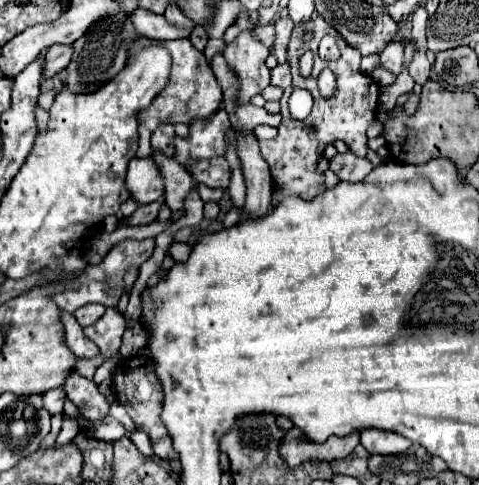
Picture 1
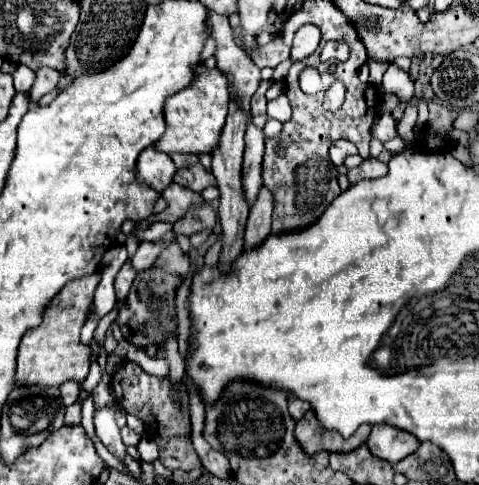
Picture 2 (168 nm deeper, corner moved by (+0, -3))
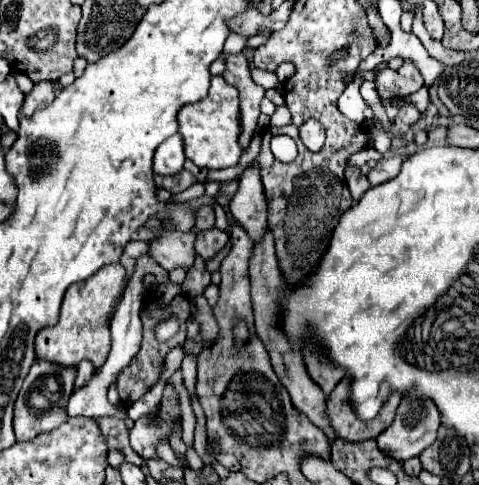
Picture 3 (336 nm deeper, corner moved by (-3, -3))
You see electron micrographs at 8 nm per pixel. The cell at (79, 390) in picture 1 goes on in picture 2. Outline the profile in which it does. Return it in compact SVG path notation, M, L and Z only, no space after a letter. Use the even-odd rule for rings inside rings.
M107 404L103 408L97 408L93 414L93 422L95 422L95 432L99 436L99 440L107 446L109 452L113 452L119 460L123 460L125 456L125 444L121 442L119 436L119 426L115 422L115 404Z

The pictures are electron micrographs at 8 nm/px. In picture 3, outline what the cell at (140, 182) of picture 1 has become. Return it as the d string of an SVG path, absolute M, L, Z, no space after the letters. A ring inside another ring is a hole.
M180 134L164 140L154 154L154 172L160 176L170 176L182 170L184 166L184 140Z

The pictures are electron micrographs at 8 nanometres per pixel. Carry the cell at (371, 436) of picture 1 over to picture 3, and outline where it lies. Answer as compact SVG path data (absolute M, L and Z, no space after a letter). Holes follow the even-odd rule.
M406 394L398 406L398 412L396 412L396 418L394 422L376 438L378 440L378 448L390 456L390 458L396 458L400 462L408 460L408 458L414 458L418 456L422 450L426 450L434 440L436 440L436 430L440 426L440 412L436 408L436 404L432 400L410 400L410 396ZM412 414L412 424L408 424L408 416Z

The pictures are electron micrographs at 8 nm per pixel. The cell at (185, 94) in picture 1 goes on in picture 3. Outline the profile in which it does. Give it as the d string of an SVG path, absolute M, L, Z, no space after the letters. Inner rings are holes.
M222 76L212 78L210 92L204 100L196 104L188 104L178 112L180 134L184 138L184 152L196 166L208 170L222 170L228 166L236 166L242 156L242 146L238 144L238 136L242 132L240 126L240 100L238 92L226 84Z

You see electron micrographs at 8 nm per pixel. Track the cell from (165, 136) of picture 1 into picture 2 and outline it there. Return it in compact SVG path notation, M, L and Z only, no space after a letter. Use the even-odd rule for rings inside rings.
M175 152L175 154L169 154L169 156L171 156L171 160L175 162L177 168L191 166L191 164L197 164L199 162L199 158L195 154L179 154L179 152Z

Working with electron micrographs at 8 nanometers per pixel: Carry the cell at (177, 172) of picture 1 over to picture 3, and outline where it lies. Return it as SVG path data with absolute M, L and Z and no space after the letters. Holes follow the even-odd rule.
M212 228L212 230L206 230L206 232L200 232L198 238L196 238L196 252L202 256L204 262L212 260L228 242L228 234L218 230L218 228Z

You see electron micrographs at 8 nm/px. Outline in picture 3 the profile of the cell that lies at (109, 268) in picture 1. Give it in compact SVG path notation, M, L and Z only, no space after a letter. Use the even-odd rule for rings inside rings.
M168 232L160 236L156 242L152 242L152 256L158 260L158 264L166 270L172 268L186 268L190 270L196 260L196 250L194 250L194 240L196 234L180 234L180 232Z

